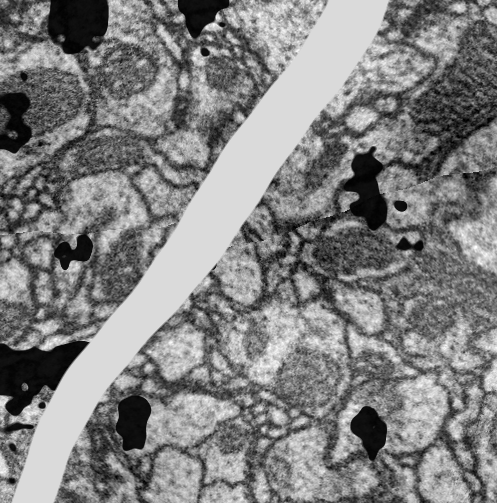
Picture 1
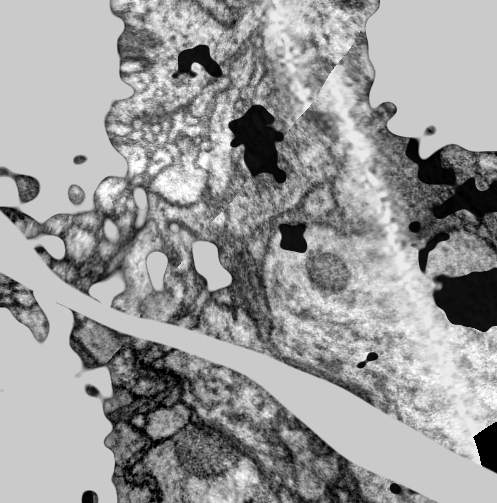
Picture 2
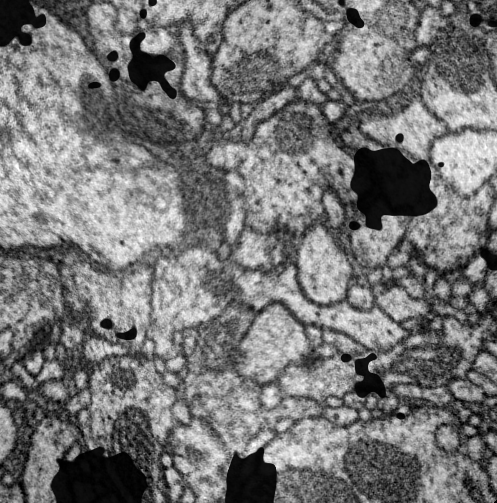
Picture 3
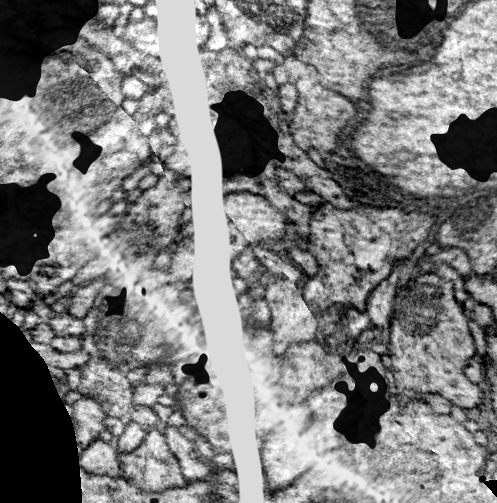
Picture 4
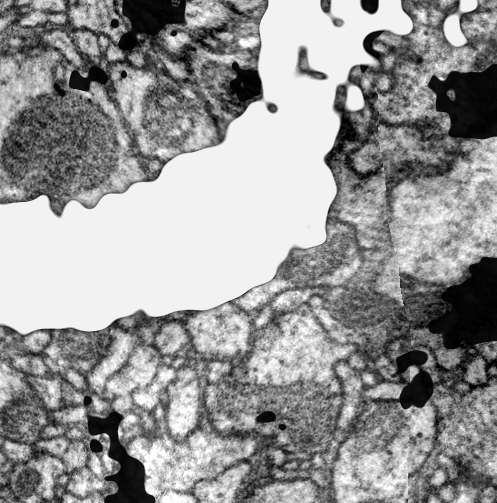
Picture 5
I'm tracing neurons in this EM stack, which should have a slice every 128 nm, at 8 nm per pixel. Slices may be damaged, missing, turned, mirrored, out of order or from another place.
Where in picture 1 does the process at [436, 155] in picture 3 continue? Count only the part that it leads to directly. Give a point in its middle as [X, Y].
[174, 488]

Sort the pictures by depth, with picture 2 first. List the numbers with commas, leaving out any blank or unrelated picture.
2, 4, 3, 5, 1

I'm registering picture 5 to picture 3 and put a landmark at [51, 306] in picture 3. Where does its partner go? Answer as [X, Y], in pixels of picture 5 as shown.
[410, 72]

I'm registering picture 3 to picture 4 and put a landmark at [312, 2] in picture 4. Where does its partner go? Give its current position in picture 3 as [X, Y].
[98, 370]

